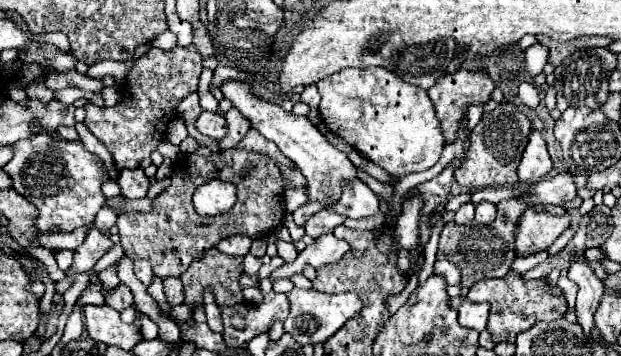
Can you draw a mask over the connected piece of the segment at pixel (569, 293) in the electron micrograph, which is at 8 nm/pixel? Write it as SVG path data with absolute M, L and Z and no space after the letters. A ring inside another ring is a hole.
M560 276L557 284L560 286L560 288L562 288L562 291L564 292L564 296L568 304L568 309L573 309L575 307L578 286L569 280L567 276Z

